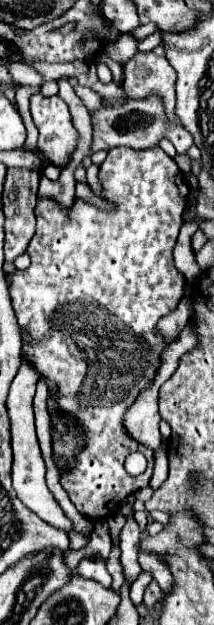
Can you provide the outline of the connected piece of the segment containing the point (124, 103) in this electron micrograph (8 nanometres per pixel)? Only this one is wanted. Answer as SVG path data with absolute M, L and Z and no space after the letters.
M72 61L72 63L60 63L60 65L58 63L32 63L32 67L36 67L44 75L44 81L60 79L62 73L66 73L66 75L74 77L82 87L90 87L104 99L104 109L92 113L92 125L94 125L92 151L102 151L102 149L110 151L114 147L130 147L136 151L144 151L144 149L158 147L158 143L164 139L164 133L168 133L170 119L164 113L164 103L160 101L160 97L152 95L146 99L132 101L130 97L126 97L126 91L122 87L118 87L116 83L102 85L98 81L94 61L90 61L90 63L88 61Z

